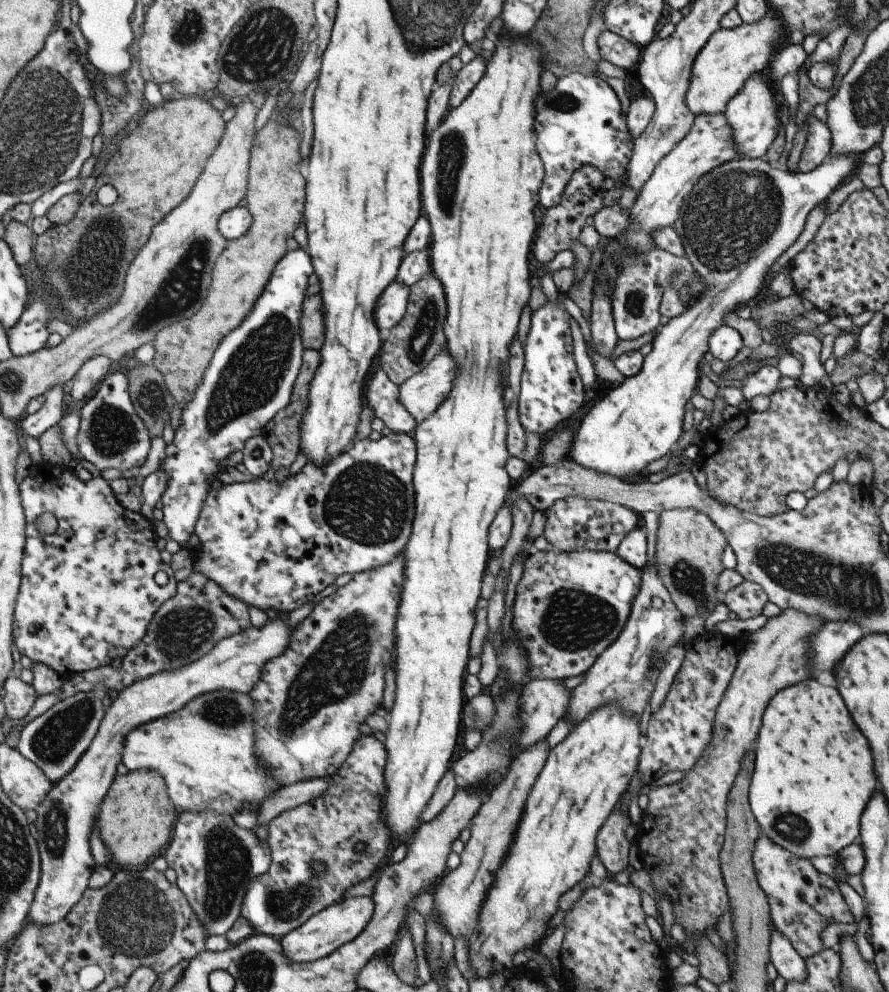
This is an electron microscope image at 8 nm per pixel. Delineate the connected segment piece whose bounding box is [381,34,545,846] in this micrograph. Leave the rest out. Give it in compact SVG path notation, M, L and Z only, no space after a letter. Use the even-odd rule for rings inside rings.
M493 37L495 49L490 53L489 60L485 60L485 72L481 79L475 84L475 88L469 92L467 100L459 104L457 108L449 108L443 122L435 132L429 134L421 166L419 166L419 184L421 184L421 206L423 212L427 214L427 220L431 224L431 244L429 244L429 260L431 260L431 270L443 284L445 300L447 300L447 320L445 320L445 338L447 338L447 348L451 356L455 358L459 372L453 382L450 394L446 400L427 419L416 424L411 435L416 449L415 466L413 466L413 488L415 488L415 520L413 528L409 534L409 540L403 548L403 584L401 584L401 594L399 594L399 608L395 616L395 696L393 696L393 706L387 716L387 730L385 730L385 768L383 768L383 782L385 782L385 798L383 798L383 825L388 833L388 838L393 841L393 846L407 844L405 840L413 836L419 816L431 798L437 782L441 780L443 772L449 766L449 758L455 750L457 744L457 734L459 734L459 716L461 716L461 706L463 706L463 696L461 696L461 680L463 680L463 670L467 664L467 650L469 650L469 634L473 628L473 610L479 594L479 582L481 574L487 562L487 528L495 516L495 512L501 508L505 494L509 490L509 476L505 474L503 466L507 460L507 450L505 450L505 420L503 420L503 404L501 404L501 384L499 384L499 368L507 360L507 346L517 330L517 318L521 308L525 306L529 298L529 270L527 270L527 256L529 256L529 246L531 238L535 232L535 220L533 220L533 206L537 204L537 188L541 184L543 168L541 160L535 152L535 136L531 134L531 122L533 122L533 100L535 94L539 92L539 76L542 68L542 60L545 59L540 45L529 43L527 37L509 41L504 37Z

